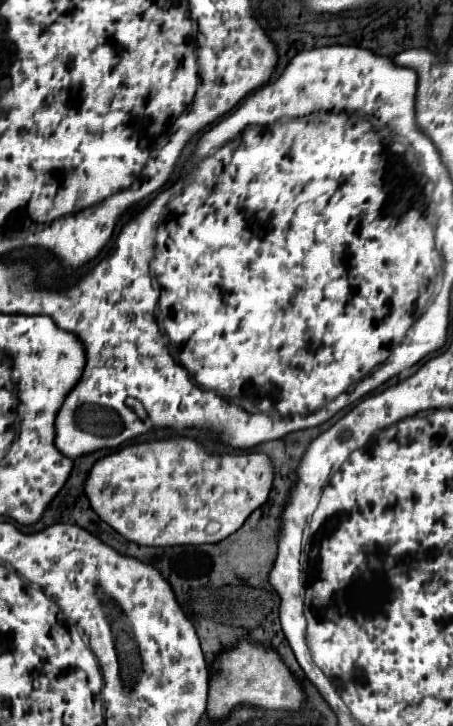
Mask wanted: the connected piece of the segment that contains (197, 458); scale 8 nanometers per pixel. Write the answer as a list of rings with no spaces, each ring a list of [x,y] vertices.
[[[193,438],[153,440],[127,446],[101,458],[85,482],[91,508],[103,522],[115,528],[127,540],[141,546],[201,546],[221,542],[243,526],[247,516],[269,496],[273,484],[273,466],[259,452],[245,454],[209,454]]]

